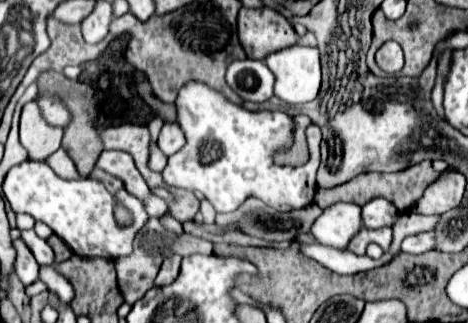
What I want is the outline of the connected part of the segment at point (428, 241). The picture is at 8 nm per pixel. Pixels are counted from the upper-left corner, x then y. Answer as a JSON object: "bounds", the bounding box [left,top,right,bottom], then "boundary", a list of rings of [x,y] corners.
{"bounds":[401,233,437,255],"boundary":[[[435,233],[410,235],[405,237],[401,244],[403,253],[413,253],[413,255],[427,253],[427,251],[433,251],[433,249],[437,249],[437,237],[435,237]]]}

